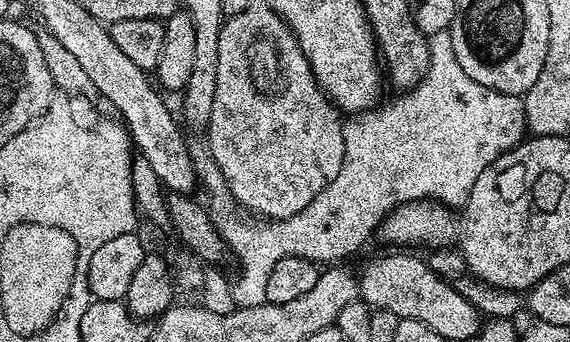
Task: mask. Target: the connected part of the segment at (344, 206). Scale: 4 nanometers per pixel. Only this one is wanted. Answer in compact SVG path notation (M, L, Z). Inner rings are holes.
M451 30L429 35L428 48L430 49L430 65L424 80L417 87L405 90L401 94L404 96L389 107L381 106L379 109L343 120L344 160L342 169L338 169L338 177L334 177L334 181L330 181L326 189L322 189L322 193L318 193L318 197L314 197L314 201L310 201L310 205L302 209L302 213L294 213L294 217L271 221L253 221L245 217L234 206L226 181L218 178L214 153L208 148L207 142L200 141L197 147L196 144L189 146L188 152L194 161L199 182L208 190L208 199L206 198L208 216L214 221L214 229L218 229L231 258L233 255L237 265L240 266L236 279L234 277L231 280L236 307L257 307L259 303L265 302L266 277L270 277L274 265L278 265L278 261L286 257L297 255L317 265L332 265L337 261L344 261L347 255L354 254L371 235L374 235L380 222L395 207L401 207L404 203L412 203L415 199L430 199L453 209L463 208L468 194L474 189L474 181L482 177L482 169L489 167L498 156L505 155L512 147L517 147L525 138L523 98L518 95L498 93L486 85L478 85L474 77L469 77L466 69L458 65ZM396 115L404 115L404 121L402 121L404 125L400 125L400 121L394 121L394 119L400 119ZM388 129L410 129L410 131L418 131L418 135L416 135L416 141L412 143L402 143L402 141L386 143ZM426 145L434 145L434 147L438 145L438 147L434 151L428 151Z

